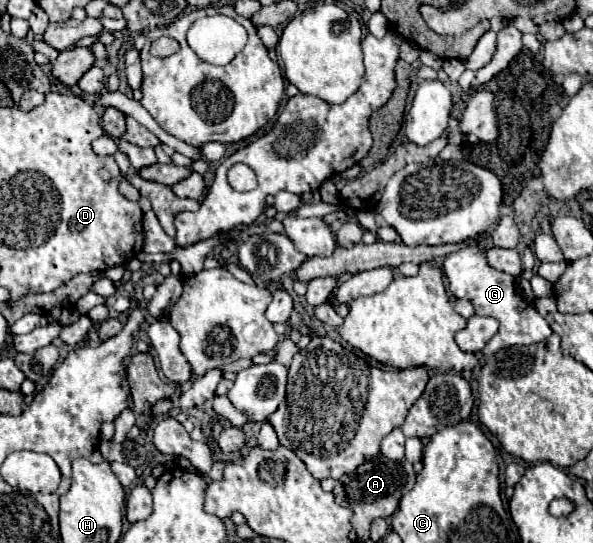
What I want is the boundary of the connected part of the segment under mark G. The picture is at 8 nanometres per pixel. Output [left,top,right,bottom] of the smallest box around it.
[443,246,551,356]

